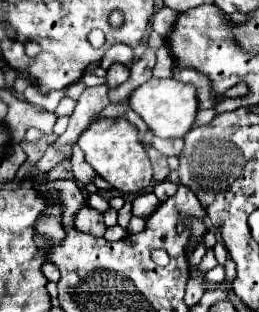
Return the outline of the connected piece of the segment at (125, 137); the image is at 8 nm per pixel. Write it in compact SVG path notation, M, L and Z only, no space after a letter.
M101 118L97 122L93 122L79 138L79 148L85 152L85 160L91 164L91 168L103 178L107 180L113 188L117 188L123 194L139 194L141 190L145 190L151 184L151 162L147 156L147 150L143 148L143 144L139 142L137 136L137 128L127 122L125 118Z

